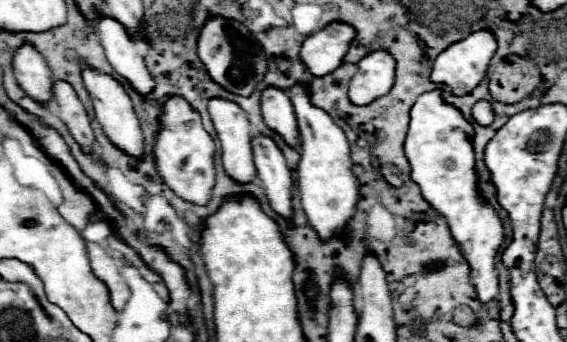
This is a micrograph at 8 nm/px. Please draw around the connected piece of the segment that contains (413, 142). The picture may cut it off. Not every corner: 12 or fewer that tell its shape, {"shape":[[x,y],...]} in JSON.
{"shape":[[442,90],[410,112],[412,180],[498,294],[502,220],[478,190],[474,126]]}

